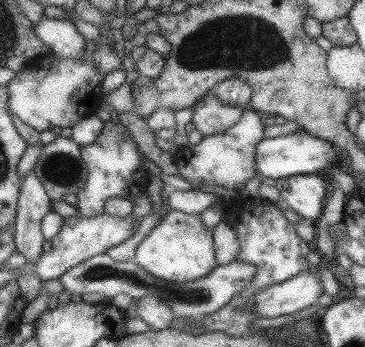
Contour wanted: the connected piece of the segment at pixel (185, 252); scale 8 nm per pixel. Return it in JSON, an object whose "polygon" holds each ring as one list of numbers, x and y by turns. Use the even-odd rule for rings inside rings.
{"polygon":[[168,212,138,243,132,260,150,275,166,282,192,281,208,274,216,265,212,231,204,227,197,215]]}

